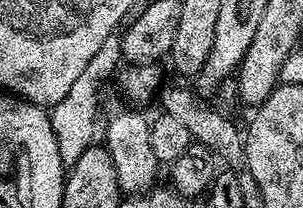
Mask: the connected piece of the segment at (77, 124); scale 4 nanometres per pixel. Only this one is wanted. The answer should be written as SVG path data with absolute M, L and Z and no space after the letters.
M114 38L106 40L104 46L100 46L100 50L96 50L92 62L88 62L88 66L84 66L80 78L76 78L76 82L72 82L72 90L68 90L68 94L64 94L64 98L60 98L60 102L56 102L49 109L50 126L52 134L55 135L59 158L63 165L74 164L76 158L80 158L80 154L95 143L94 135L97 132L99 135L100 132L100 120L98 124L98 86L100 80L106 80L110 75L111 79L115 75L121 60L122 49L119 41Z

